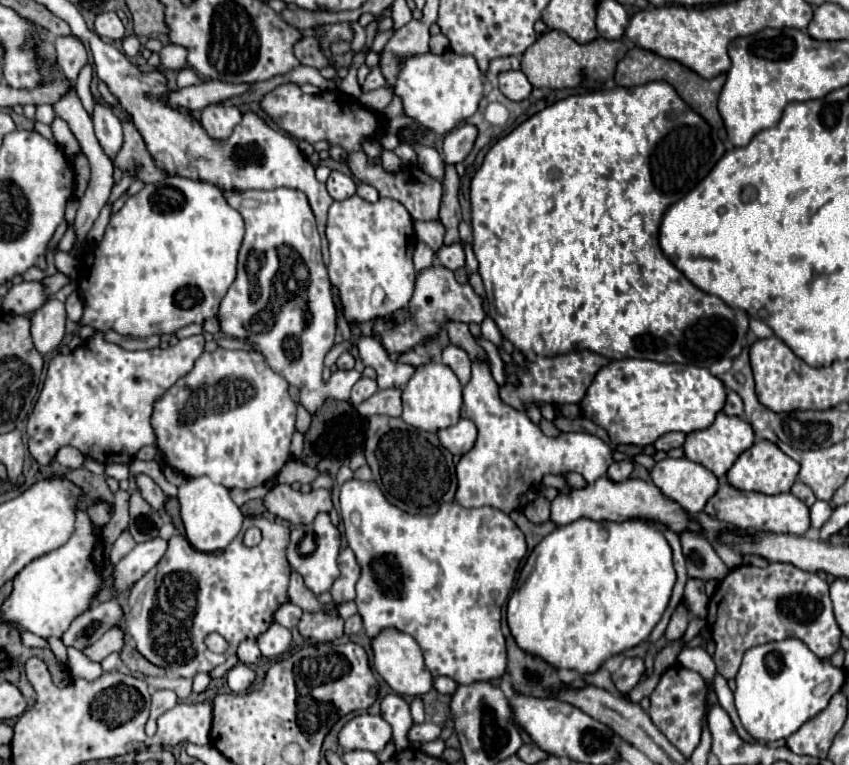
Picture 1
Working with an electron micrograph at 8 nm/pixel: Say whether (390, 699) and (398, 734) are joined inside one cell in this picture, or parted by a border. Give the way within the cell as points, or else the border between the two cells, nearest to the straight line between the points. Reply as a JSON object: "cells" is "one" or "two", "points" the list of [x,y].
{"cells":"one","points":[[404,706]]}

